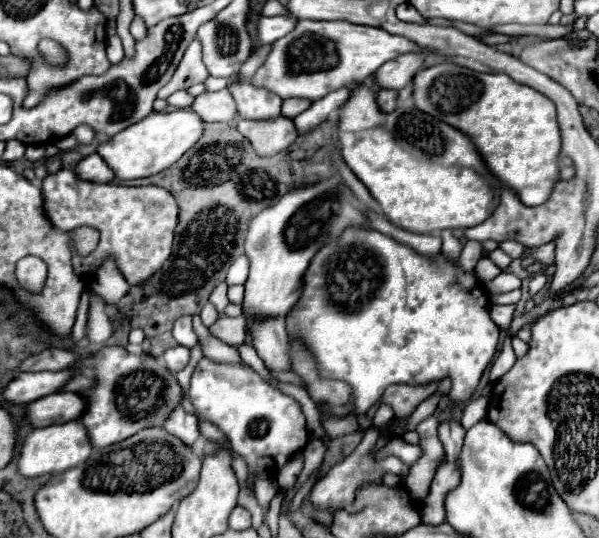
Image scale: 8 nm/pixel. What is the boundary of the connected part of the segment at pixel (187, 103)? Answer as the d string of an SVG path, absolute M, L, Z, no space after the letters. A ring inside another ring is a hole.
M174 92L170 98L166 98L166 102L172 106L172 108L190 108L192 106L192 96L188 92Z

